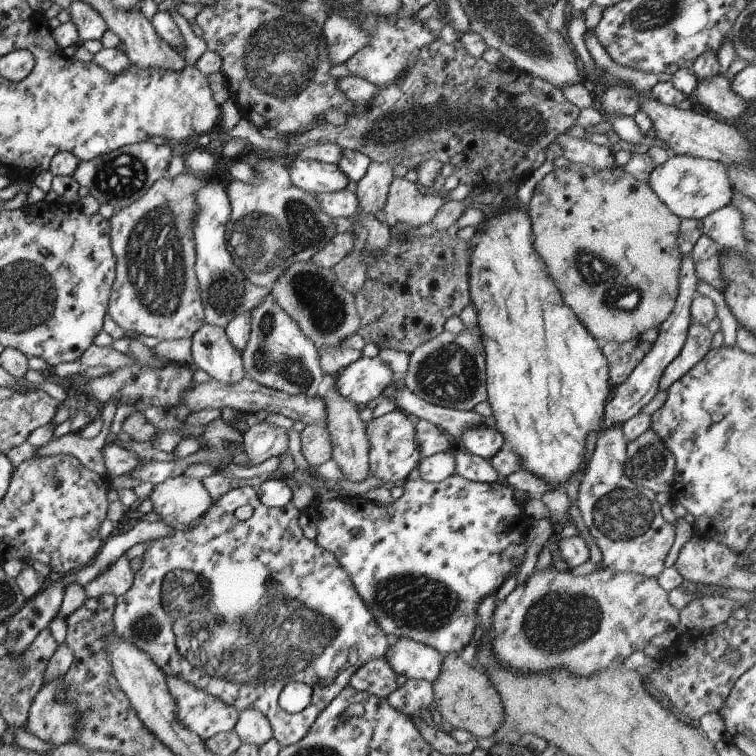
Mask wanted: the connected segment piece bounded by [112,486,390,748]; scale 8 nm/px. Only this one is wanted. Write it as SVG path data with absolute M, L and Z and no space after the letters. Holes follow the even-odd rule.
M239 486L232 490L227 490L219 500L215 500L209 505L206 513L201 515L197 526L193 526L191 530L183 530L183 532L173 531L171 536L165 536L157 540L144 541L145 552L140 556L143 560L141 567L133 575L131 588L116 597L116 603L112 612L112 622L114 631L117 636L121 636L123 640L127 640L137 648L142 650L151 658L151 662L163 672L165 676L177 676L183 682L187 682L189 686L193 686L197 690L203 690L209 696L219 698L223 704L235 708L237 712L245 709L256 710L267 718L270 724L272 737L279 743L281 748L299 742L304 734L307 734L311 723L319 716L319 712L323 710L332 698L339 694L348 685L349 677L362 665L370 660L384 657L387 648L389 648L390 638L383 634L382 629L375 624L375 619L371 616L371 612L367 610L365 604L351 584L351 580L347 578L347 572L339 566L339 562L335 560L335 556L323 548L319 548L314 539L307 539L301 533L301 529L297 525L300 511L287 502L281 507L263 506L256 497L254 487ZM237 506L251 506L253 513L247 520L237 520L233 515ZM289 682L301 682L305 686L311 688L311 698L309 704L303 708L302 712L293 714L281 711L278 708L279 692L283 690L285 684Z

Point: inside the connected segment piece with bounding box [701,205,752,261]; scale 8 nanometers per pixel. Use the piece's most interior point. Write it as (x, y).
(724, 226)

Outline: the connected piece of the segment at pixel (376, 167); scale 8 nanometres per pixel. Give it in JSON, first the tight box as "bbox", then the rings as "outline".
{"bbox":[354,162,393,216],"outline":[[[370,162],[365,174],[356,182],[354,191],[360,203],[360,212],[375,216],[385,206],[389,184],[393,181],[392,166],[387,163]]]}

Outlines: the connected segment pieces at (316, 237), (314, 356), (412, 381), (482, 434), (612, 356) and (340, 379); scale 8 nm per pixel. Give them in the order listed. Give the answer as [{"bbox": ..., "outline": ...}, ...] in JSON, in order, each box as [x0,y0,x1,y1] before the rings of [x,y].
[{"bbox":[225,158,336,290],"outline":[[[248,158],[257,172],[257,182],[247,184],[234,179],[225,186],[225,194],[230,206],[230,216],[225,224],[225,246],[231,254],[233,264],[245,275],[245,278],[261,288],[269,290],[273,282],[297,261],[311,259],[314,254],[329,242],[336,234],[331,219],[323,214],[317,206],[314,194],[301,190],[288,180],[288,172],[284,162],[278,158]]]},{"bbox":[240,292,324,398],"outline":[[[267,292],[263,300],[250,311],[249,340],[240,352],[245,375],[251,380],[271,388],[285,392],[289,396],[303,394],[313,398],[324,373],[319,368],[319,353],[316,346],[307,338],[298,324],[273,302],[273,296]]]},{"bbox":[403,327,486,411],"outline":[[[478,327],[465,328],[459,334],[443,330],[427,342],[420,343],[408,356],[403,380],[409,392],[419,396],[423,402],[471,411],[479,402],[486,400],[484,352]]]},{"bbox":[455,426,504,460],"outline":[[[471,426],[455,442],[458,448],[487,460],[493,458],[504,446],[501,434],[491,428],[481,428],[481,426]]]},{"bbox":[601,342,641,388],"outline":[[[607,342],[601,352],[605,357],[608,368],[608,383],[611,388],[623,384],[627,376],[637,363],[641,360],[641,344],[631,344],[631,342]]]},{"bbox":[335,357,394,406],"outline":[[[359,357],[338,372],[335,390],[355,406],[367,404],[369,400],[379,399],[394,378],[389,366],[379,357]]]}]

